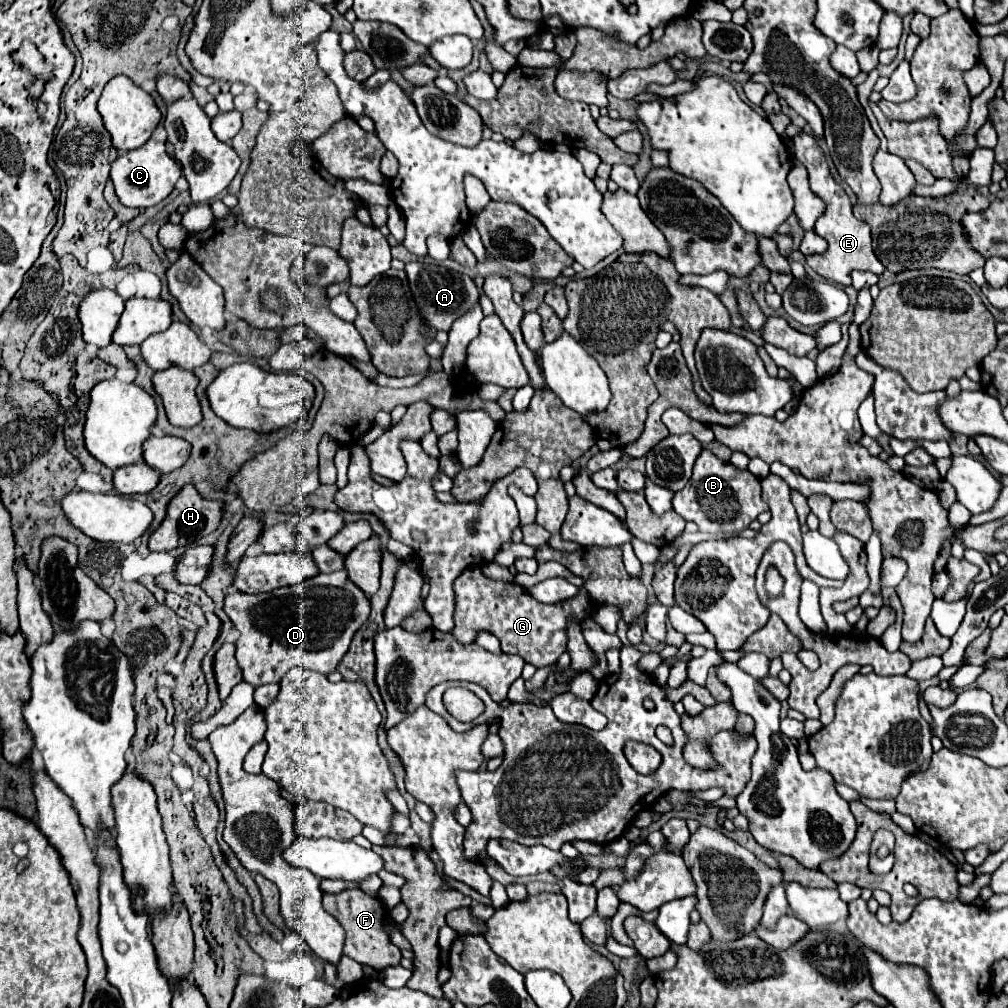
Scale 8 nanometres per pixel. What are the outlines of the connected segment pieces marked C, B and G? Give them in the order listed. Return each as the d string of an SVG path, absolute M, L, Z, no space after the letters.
M148 140L142 148L136 148L136 150L130 150L126 154L118 156L118 160L112 164L110 176L114 182L116 194L124 206L148 208L148 206L162 202L174 190L174 184L182 176L182 170L168 156L166 144L156 142L156 140Z
M712 452L700 454L690 482L674 494L672 504L684 520L692 520L698 530L706 534L740 534L758 518L760 512L768 510L760 498L760 480L748 470L738 470L730 462L718 460Z
M478 566L466 568L454 580L454 592L456 592L456 614L454 614L454 630L452 632L458 636L458 640L462 644L472 644L478 630L490 630L502 642L504 652L518 654L526 662L534 664L536 668L544 668L544 666L554 664L558 660L558 656L566 650L566 616L572 614L572 616L578 616L578 620L582 620L582 618L586 618L586 610L590 608L584 588L580 590L578 596L574 596L562 604L542 604L542 602L534 600L518 584L504 584L504 582L496 582L496 580L484 576Z

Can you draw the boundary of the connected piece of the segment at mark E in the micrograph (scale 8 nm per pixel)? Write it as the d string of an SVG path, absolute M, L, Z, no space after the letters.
M804 132L796 134L792 138L794 148L796 148L796 158L806 166L808 174L810 174L810 188L816 192L816 196L826 204L826 212L816 220L814 232L822 238L826 238L828 242L828 250L824 254L812 254L806 256L806 264L818 272L820 276L824 276L826 280L840 284L840 286L848 286L850 284L850 272L852 270L868 270L874 274L882 274L884 266L878 262L874 250L872 250L872 240L870 240L870 226L862 220L856 220L852 214L852 202L848 198L848 194L844 192L842 186L838 186L834 182L834 178L830 176L826 158L818 146L818 140L814 136L808 136Z

